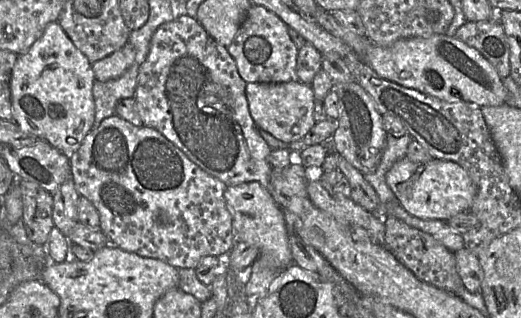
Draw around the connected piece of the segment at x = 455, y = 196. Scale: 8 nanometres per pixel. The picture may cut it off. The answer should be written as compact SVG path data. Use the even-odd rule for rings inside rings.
M402 158L387 171L385 182L402 207L421 219L447 221L463 211L470 211L476 196L476 187L467 171L453 161L431 159L415 163Z

